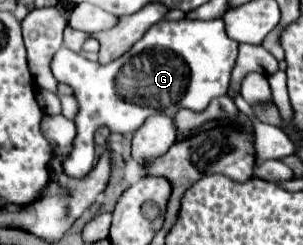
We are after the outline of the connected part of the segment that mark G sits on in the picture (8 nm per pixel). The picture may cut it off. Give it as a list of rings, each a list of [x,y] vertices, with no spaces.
[[[223,19],[159,21],[125,55],[107,65],[59,49],[51,61],[51,71],[59,83],[73,89],[79,107],[73,119],[77,135],[63,161],[65,175],[83,179],[93,169],[93,135],[101,127],[111,129],[111,133],[133,133],[147,117],[159,115],[161,107],[167,117],[175,117],[181,109],[205,111],[213,99],[227,93],[235,59],[237,43],[225,33]]]

